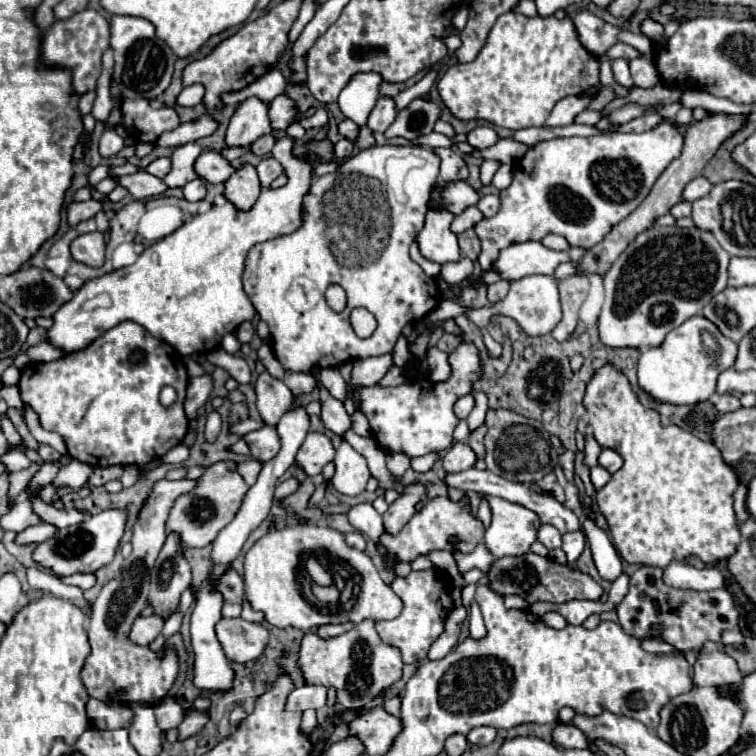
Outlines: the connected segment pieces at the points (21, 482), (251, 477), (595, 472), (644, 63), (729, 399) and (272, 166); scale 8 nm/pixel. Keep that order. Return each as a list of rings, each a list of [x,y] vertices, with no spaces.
[[[31,463],[27,469],[23,469],[23,471],[19,471],[19,473],[13,473],[13,475],[9,477],[9,479],[11,479],[9,497],[15,499],[15,497],[25,489],[25,485],[29,483],[29,479],[31,479],[39,469],[41,469],[41,463]]]
[[[247,459],[245,463],[239,463],[239,473],[243,475],[243,479],[245,479],[249,485],[253,485],[253,483],[257,481],[259,471],[261,471],[261,465],[259,465],[257,459]]]
[[[595,465],[595,467],[591,467],[591,481],[593,481],[593,485],[595,485],[595,489],[601,489],[607,481],[609,481],[609,473],[607,473],[607,469],[603,469],[601,465]]]
[[[645,57],[631,59],[629,61],[629,69],[631,69],[631,77],[635,81],[635,87],[651,89],[651,87],[655,87],[661,81],[655,65],[649,59],[645,59]]]
[[[719,395],[719,397],[715,397],[715,407],[717,407],[717,411],[723,415],[723,413],[729,413],[729,411],[739,409],[741,403],[739,403],[739,399],[733,397],[733,395]]]
[[[265,157],[265,159],[257,165],[257,173],[259,173],[261,185],[263,185],[263,187],[269,187],[271,181],[277,179],[277,177],[283,173],[283,167],[281,167],[281,163],[279,163],[275,157]]]

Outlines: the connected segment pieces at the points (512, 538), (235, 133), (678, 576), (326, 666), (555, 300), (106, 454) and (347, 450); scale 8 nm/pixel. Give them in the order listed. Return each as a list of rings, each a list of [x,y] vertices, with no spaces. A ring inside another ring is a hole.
[[[489,497],[493,521],[485,531],[485,547],[495,557],[523,555],[537,541],[537,529],[543,525],[539,515],[523,505]]]
[[[249,97],[243,103],[239,103],[237,111],[233,113],[225,139],[229,147],[235,147],[235,145],[247,147],[267,133],[271,133],[267,103],[263,103],[257,97]]]
[[[673,561],[663,575],[665,583],[671,587],[681,589],[695,589],[695,591],[713,591],[725,587],[725,577],[717,567],[703,567],[695,569],[693,565]]]
[[[361,621],[351,631],[333,639],[319,639],[317,635],[307,633],[301,643],[299,665],[307,683],[335,687],[337,701],[345,709],[361,709],[391,683],[401,679],[403,659],[399,649],[387,645],[379,637],[373,621]]]
[[[566,262],[559,265],[552,275],[531,275],[511,283],[507,297],[493,305],[493,313],[503,313],[513,317],[527,335],[545,335],[551,333],[553,327],[561,321],[561,305],[557,281],[578,272],[577,262]]]
[[[125,321],[125,323],[119,323],[117,327],[105,331],[101,337],[97,337],[89,347],[81,349],[81,351],[75,351],[75,353],[69,353],[57,361],[51,361],[51,363],[29,363],[23,373],[21,373],[21,381],[19,381],[19,389],[21,389],[21,399],[23,399],[23,405],[25,407],[31,407],[37,415],[39,415],[39,423],[43,429],[47,431],[55,431],[63,437],[65,445],[67,445],[67,453],[77,459],[77,461],[83,461],[83,463],[91,463],[93,467],[111,467],[111,465],[137,465],[137,467],[143,467],[147,465],[149,461],[153,459],[159,459],[163,457],[169,449],[173,449],[175,445],[179,445],[185,435],[187,435],[187,429],[189,429],[189,421],[187,421],[187,415],[183,413],[183,401],[185,401],[185,389],[187,389],[187,383],[189,383],[189,375],[187,375],[187,369],[185,369],[185,363],[183,363],[183,357],[179,355],[177,349],[173,349],[169,343],[161,341],[161,339],[155,339],[145,327],[141,327],[139,323],[133,323],[133,321]],[[165,385],[171,385],[177,389],[177,403],[169,409],[161,407],[159,403],[159,391],[161,387]]]
[[[343,441],[337,447],[333,463],[335,463],[335,475],[333,475],[331,483],[339,493],[359,495],[365,491],[367,479],[371,477],[367,461],[347,441]]]

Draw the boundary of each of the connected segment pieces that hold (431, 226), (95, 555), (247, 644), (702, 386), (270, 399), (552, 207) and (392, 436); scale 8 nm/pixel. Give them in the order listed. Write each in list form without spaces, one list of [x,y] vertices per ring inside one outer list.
[[[429,207],[427,209],[425,225],[415,239],[417,245],[419,245],[419,253],[425,259],[435,261],[439,265],[459,259],[457,237],[449,229],[453,217],[455,215],[445,207],[439,207],[439,209]]]
[[[105,509],[97,515],[93,515],[89,521],[83,521],[79,525],[71,525],[61,529],[55,537],[47,539],[45,543],[41,543],[35,553],[33,559],[43,565],[53,569],[59,575],[73,575],[73,573],[95,573],[101,567],[109,565],[119,549],[121,537],[125,533],[127,527],[127,509]]]
[[[241,617],[221,619],[215,631],[227,659],[235,663],[247,663],[261,657],[269,639],[269,633],[263,625],[249,623]]]
[[[703,315],[687,319],[683,325],[675,327],[663,339],[663,345],[641,351],[637,377],[639,385],[657,401],[673,405],[691,405],[707,401],[715,393],[717,375],[733,367],[737,357],[737,343],[719,333],[717,325],[707,321]]]
[[[263,371],[257,377],[255,393],[257,393],[257,409],[267,425],[277,425],[279,417],[283,417],[283,413],[287,413],[287,409],[293,403],[289,387],[283,381],[271,377],[267,371]]]
[[[667,121],[643,133],[613,131],[593,137],[551,139],[529,147],[523,159],[513,165],[513,183],[499,193],[499,213],[475,225],[481,241],[481,269],[493,269],[501,249],[513,243],[541,241],[547,233],[563,235],[571,245],[591,249],[613,225],[639,207],[665,167],[679,157],[681,147],[683,135],[677,125]]]
[[[463,341],[455,353],[449,355],[453,375],[445,383],[421,383],[407,381],[397,387],[355,387],[351,399],[355,407],[365,413],[371,425],[375,441],[393,453],[405,453],[409,457],[421,457],[429,451],[445,451],[453,445],[453,431],[459,417],[453,413],[453,403],[469,394],[475,379],[481,375],[479,355],[473,343]]]

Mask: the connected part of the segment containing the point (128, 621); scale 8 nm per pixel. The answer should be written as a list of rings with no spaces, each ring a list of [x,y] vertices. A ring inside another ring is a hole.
[[[161,479],[155,483],[151,497],[139,513],[139,521],[133,527],[133,551],[125,559],[121,575],[109,581],[99,597],[93,603],[91,621],[89,621],[89,643],[91,655],[85,659],[85,667],[81,671],[81,679],[91,697],[107,703],[107,701],[123,701],[123,703],[143,703],[157,705],[173,687],[179,675],[179,655],[173,645],[165,645],[163,655],[149,647],[139,647],[129,639],[129,631],[139,613],[149,605],[149,579],[155,559],[165,543],[165,525],[167,513],[171,505],[175,505],[175,497],[189,493],[195,489],[197,479],[181,479],[169,481]]]

